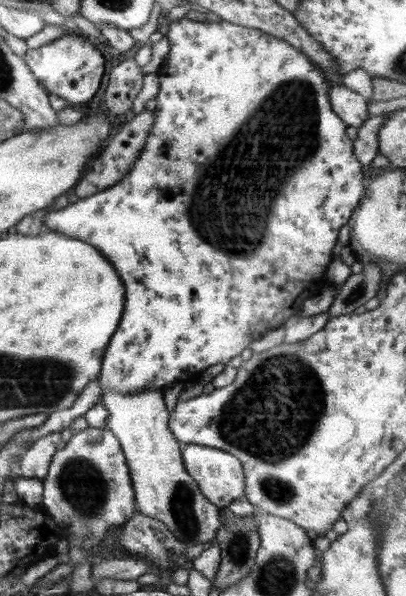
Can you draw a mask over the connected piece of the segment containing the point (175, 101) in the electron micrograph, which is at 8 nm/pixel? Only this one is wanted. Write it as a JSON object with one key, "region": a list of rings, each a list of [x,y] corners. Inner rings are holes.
{"region":[[[187,16],[170,21],[166,37],[171,51],[157,71],[160,90],[156,95],[157,105],[153,111],[154,124],[147,136],[145,147],[133,162],[128,175],[113,185],[113,188],[83,197],[81,201],[71,203],[61,211],[55,209],[55,213],[51,211],[42,219],[50,231],[75,237],[100,250],[124,283],[123,315],[109,340],[98,377],[101,382],[101,393],[111,390],[113,393],[133,394],[139,393],[141,389],[159,390],[174,381],[194,382],[207,367],[217,363],[229,363],[267,330],[283,327],[287,319],[293,316],[293,313],[297,313],[289,311],[297,303],[297,299],[307,299],[325,285],[324,275],[333,259],[331,251],[338,243],[339,229],[351,222],[352,214],[358,208],[366,190],[366,184],[363,183],[364,171],[361,170],[362,165],[355,157],[353,140],[345,133],[348,125],[333,113],[329,101],[330,81],[301,50],[257,28],[235,25],[225,20],[218,23],[198,22]],[[181,183],[183,195],[187,193],[191,199],[185,197],[181,199]]]}

